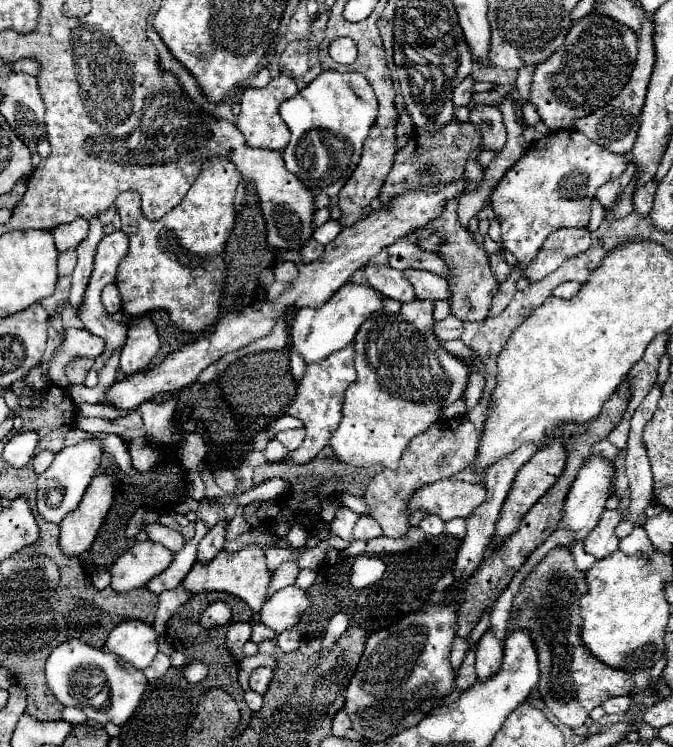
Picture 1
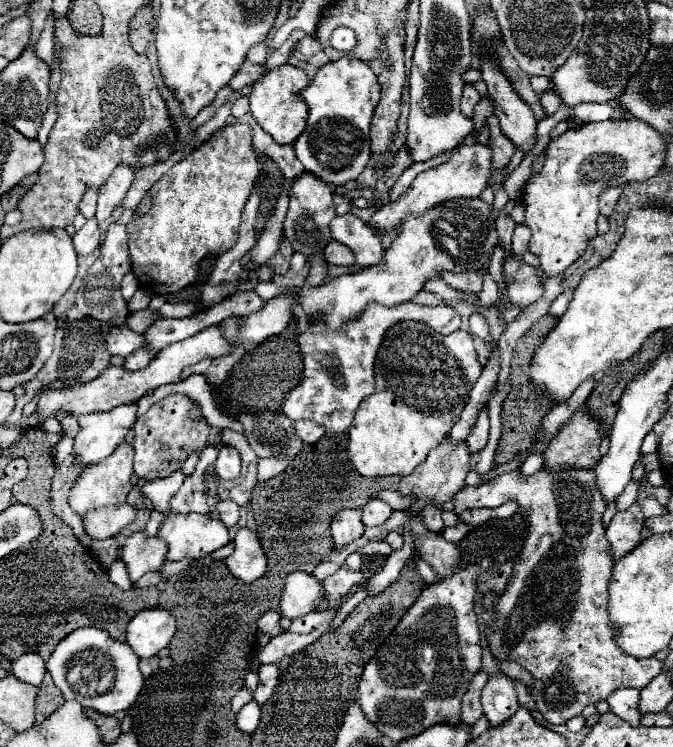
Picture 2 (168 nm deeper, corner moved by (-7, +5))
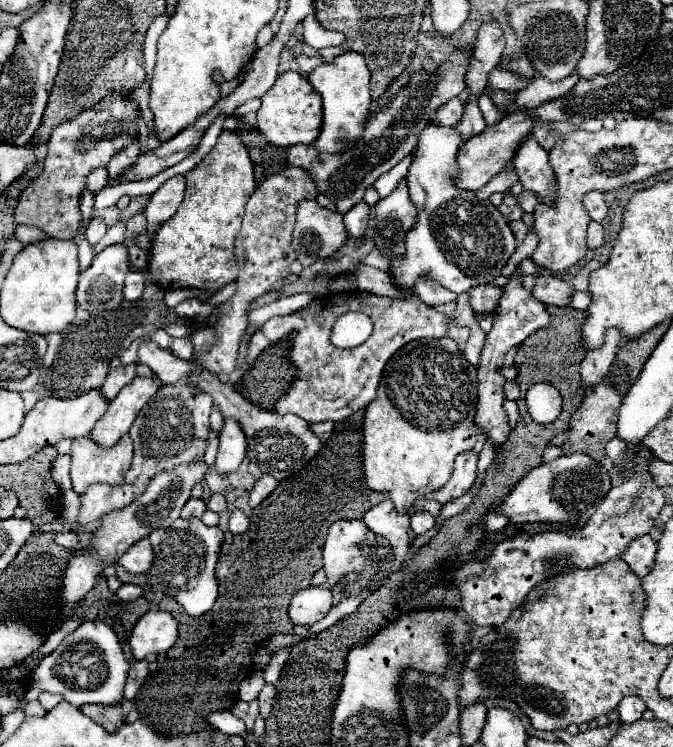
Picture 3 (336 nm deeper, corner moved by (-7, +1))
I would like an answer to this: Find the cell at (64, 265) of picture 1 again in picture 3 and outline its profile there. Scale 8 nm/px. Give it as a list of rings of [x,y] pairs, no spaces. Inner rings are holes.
[[[94,218],[86,230],[86,240],[90,246],[96,246],[104,234],[106,234],[106,224],[100,218]]]

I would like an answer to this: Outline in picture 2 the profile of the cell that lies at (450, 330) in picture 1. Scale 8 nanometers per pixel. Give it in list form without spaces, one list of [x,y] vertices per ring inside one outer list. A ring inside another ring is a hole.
[[[404,302],[400,306],[376,306],[368,304],[368,310],[356,318],[356,322],[348,322],[344,330],[328,330],[320,318],[310,322],[310,328],[300,334],[298,344],[302,352],[302,382],[290,388],[284,402],[280,404],[280,396],[274,396],[272,410],[280,410],[290,420],[314,420],[326,428],[330,434],[346,432],[354,420],[354,412],[360,402],[374,392],[374,360],[384,340],[386,332],[402,320],[420,320],[426,326],[434,328],[440,334],[452,334],[460,328],[460,314],[450,306],[420,306],[414,302]]]

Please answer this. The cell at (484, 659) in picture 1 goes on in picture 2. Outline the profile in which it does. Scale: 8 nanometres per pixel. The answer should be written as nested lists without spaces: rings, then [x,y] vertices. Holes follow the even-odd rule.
[[[504,676],[490,678],[482,690],[482,706],[490,728],[502,726],[518,710],[518,700],[512,682]]]

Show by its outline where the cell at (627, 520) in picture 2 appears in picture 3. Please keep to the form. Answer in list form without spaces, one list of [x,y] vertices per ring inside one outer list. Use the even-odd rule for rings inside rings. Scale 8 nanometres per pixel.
[[[640,536],[626,546],[626,550],[622,552],[622,560],[632,568],[632,572],[638,578],[642,578],[644,574],[648,574],[654,562],[654,554],[656,554],[656,542],[650,536]]]

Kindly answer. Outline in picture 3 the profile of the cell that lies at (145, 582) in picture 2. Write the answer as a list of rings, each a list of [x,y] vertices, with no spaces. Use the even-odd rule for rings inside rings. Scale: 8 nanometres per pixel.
[[[122,584],[120,590],[116,592],[116,596],[118,596],[120,600],[124,600],[124,602],[136,600],[136,598],[142,596],[142,594],[144,594],[144,590],[142,590],[142,586],[138,586],[138,584]]]

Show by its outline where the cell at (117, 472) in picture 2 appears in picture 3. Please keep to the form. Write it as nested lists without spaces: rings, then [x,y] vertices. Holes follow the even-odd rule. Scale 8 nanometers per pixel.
[[[130,436],[120,438],[112,450],[100,450],[90,438],[76,438],[72,444],[72,490],[84,494],[92,484],[122,486],[124,474],[132,462]]]

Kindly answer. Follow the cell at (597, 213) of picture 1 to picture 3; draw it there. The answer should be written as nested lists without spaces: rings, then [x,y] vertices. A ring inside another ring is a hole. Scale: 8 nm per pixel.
[[[590,222],[586,240],[588,240],[588,248],[590,248],[590,250],[602,246],[602,244],[604,244],[604,228],[602,228],[602,224],[598,224],[598,222]]]

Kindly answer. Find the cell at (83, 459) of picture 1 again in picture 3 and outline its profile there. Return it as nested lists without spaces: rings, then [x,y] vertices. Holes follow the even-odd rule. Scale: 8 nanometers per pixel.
[[[136,378],[136,382],[124,386],[120,394],[112,400],[108,412],[96,422],[94,430],[90,432],[90,438],[100,448],[112,448],[134,424],[138,412],[142,406],[150,400],[150,396],[156,394],[160,388],[160,382],[156,378]]]

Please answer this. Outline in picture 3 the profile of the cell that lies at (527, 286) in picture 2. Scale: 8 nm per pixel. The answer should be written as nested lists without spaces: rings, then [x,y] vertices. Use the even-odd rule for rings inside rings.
[[[538,274],[532,296],[542,304],[554,304],[554,306],[566,306],[570,302],[572,290],[566,282],[562,282],[554,274]]]

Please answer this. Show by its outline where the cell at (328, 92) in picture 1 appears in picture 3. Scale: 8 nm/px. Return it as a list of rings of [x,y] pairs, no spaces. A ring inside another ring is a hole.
[[[344,52],[342,56],[334,58],[330,64],[320,64],[310,76],[308,76],[314,92],[322,96],[322,126],[318,138],[312,142],[312,148],[316,152],[328,152],[328,154],[342,154],[346,150],[352,150],[364,136],[366,120],[370,112],[370,70],[364,62],[364,58],[356,52]]]

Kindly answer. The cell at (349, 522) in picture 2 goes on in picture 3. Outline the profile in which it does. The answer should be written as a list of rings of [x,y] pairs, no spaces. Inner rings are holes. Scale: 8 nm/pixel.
[[[338,520],[328,530],[322,558],[324,558],[324,570],[328,574],[326,584],[334,586],[342,576],[346,576],[348,596],[354,596],[364,586],[368,586],[372,574],[376,574],[380,570],[380,560],[384,558],[384,550],[378,548],[374,532],[368,530],[362,520]]]

